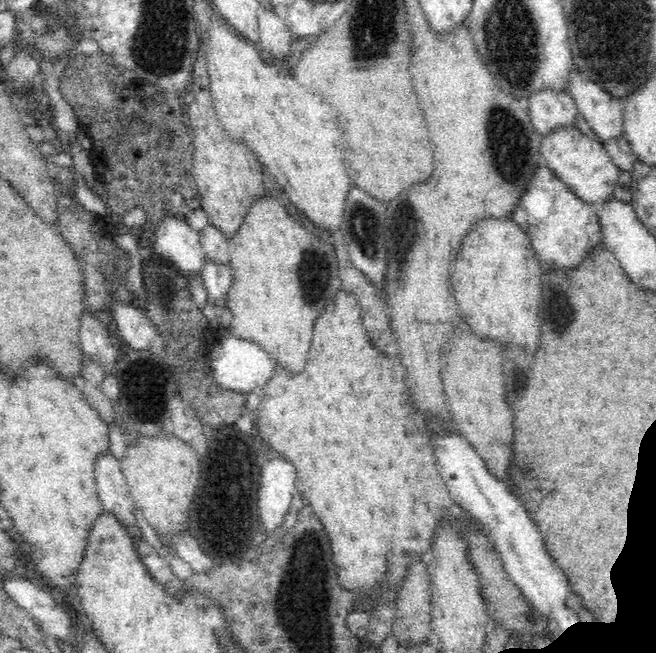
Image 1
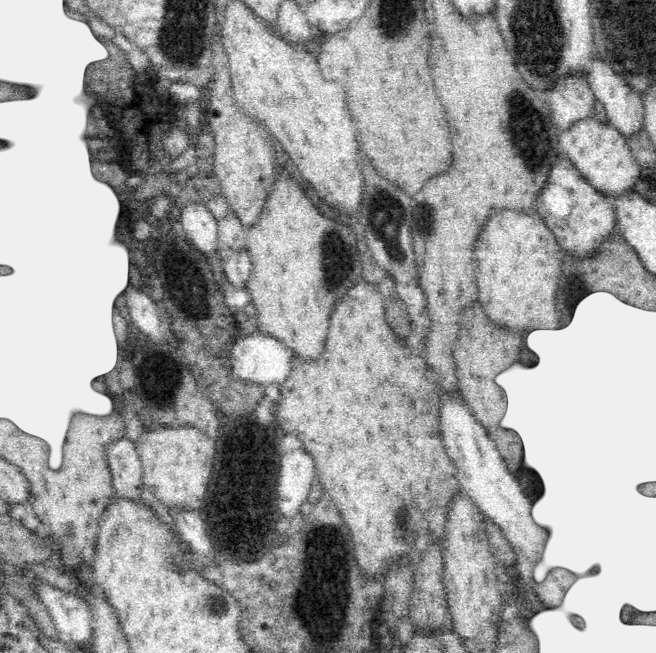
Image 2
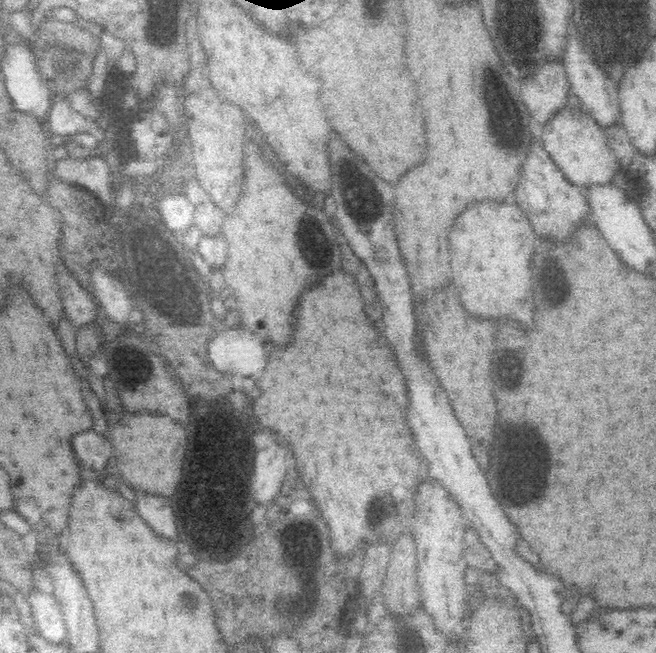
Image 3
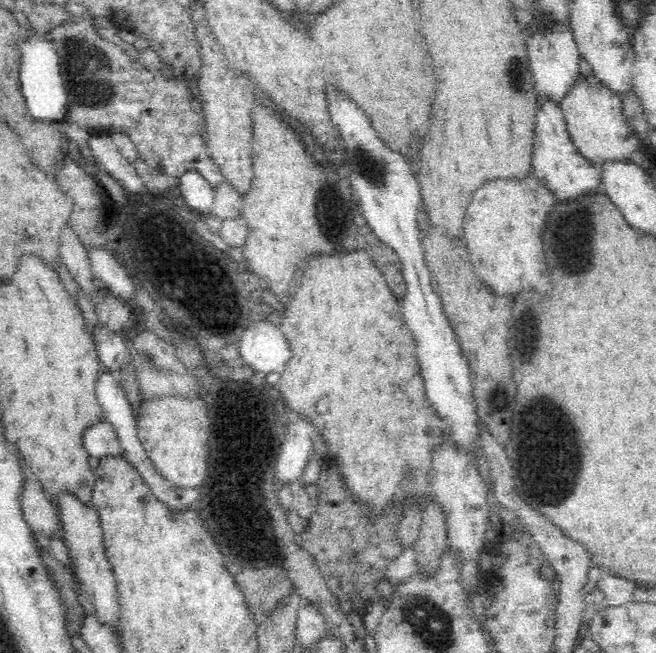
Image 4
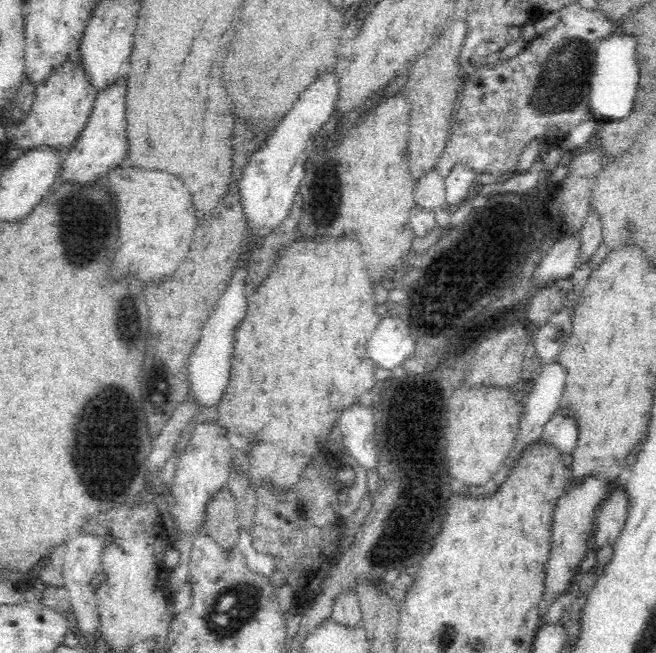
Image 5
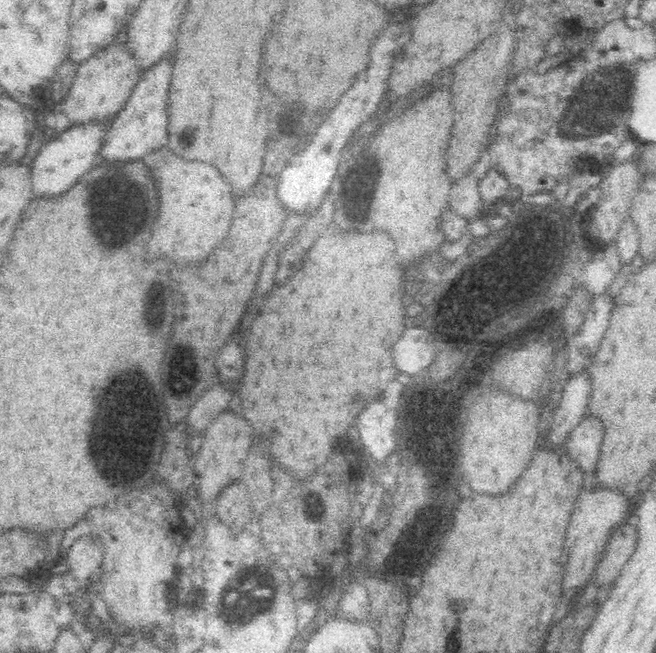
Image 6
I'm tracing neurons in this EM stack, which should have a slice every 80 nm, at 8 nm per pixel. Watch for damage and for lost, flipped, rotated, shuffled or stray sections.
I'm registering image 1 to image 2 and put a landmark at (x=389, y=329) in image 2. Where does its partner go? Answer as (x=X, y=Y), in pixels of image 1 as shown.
(x=369, y=329)

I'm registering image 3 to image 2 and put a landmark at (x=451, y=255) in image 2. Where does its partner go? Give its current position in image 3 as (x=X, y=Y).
(x=428, y=256)

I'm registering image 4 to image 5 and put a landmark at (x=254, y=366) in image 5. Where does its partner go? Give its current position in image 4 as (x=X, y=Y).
(x=401, y=366)

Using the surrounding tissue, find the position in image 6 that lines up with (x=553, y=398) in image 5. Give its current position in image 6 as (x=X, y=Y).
(x=573, y=419)

